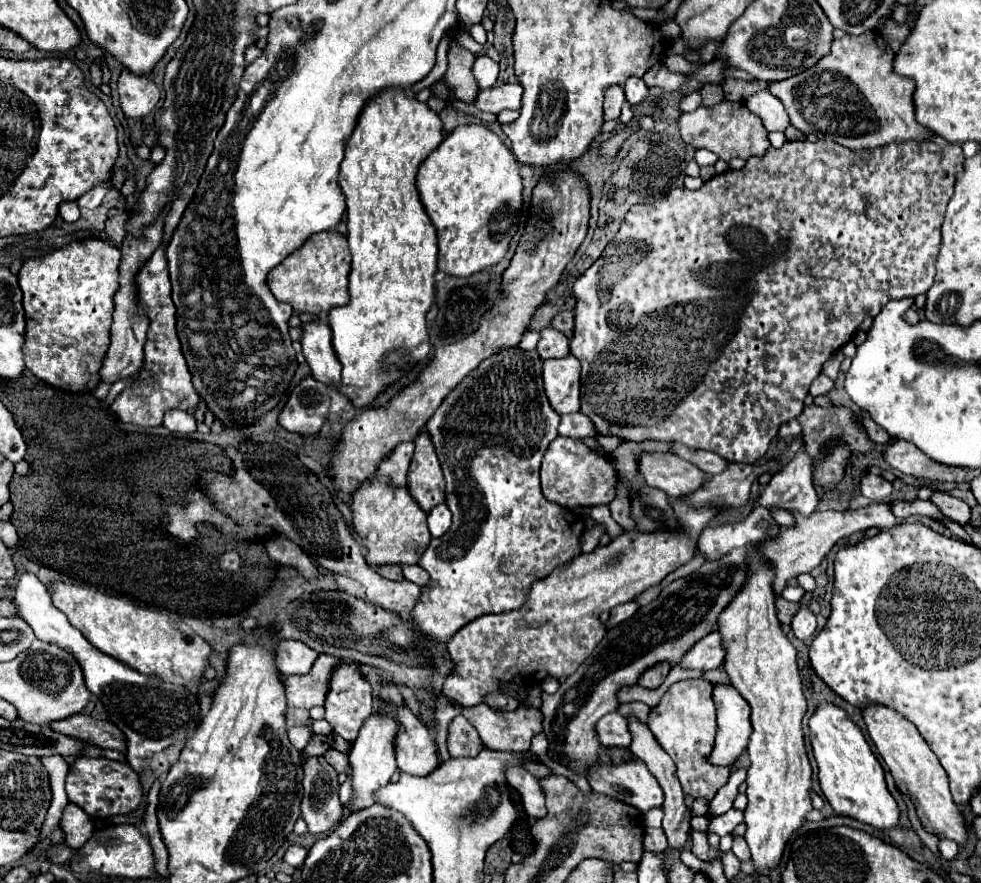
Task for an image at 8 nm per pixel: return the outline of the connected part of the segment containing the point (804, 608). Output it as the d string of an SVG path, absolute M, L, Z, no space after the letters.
M808 592L806 596L804 596L804 600L800 602L800 612L794 616L794 620L792 620L792 632L794 632L794 636L798 638L798 640L802 640L802 642L808 642L808 640L812 640L814 638L814 634L816 634L816 616L808 610L808 602L812 600L812 594Z

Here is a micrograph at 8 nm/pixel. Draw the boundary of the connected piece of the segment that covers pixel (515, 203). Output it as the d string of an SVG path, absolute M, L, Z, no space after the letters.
M484 124L458 126L420 164L416 186L438 232L438 270L470 276L500 262L518 230L522 178L512 152Z

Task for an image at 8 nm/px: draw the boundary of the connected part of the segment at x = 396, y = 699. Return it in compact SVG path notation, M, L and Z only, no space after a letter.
M384 684L384 688L388 692L388 698L380 698L380 702L390 702L390 704L396 704L396 706L404 704L404 700L402 700L402 696L400 696L400 692L394 684Z

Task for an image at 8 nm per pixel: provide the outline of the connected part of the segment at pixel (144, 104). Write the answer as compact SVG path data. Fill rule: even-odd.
M122 70L118 80L120 108L126 118L144 118L160 100L160 90L148 76L136 76Z

